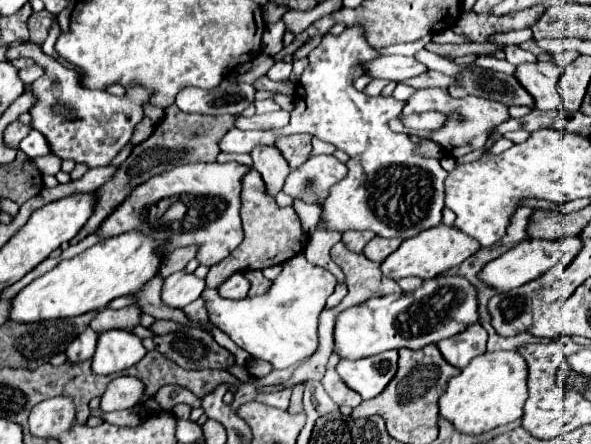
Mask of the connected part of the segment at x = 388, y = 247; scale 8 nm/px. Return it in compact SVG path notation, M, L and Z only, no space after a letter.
M374 236L366 246L364 246L364 256L368 258L368 260L372 260L372 262L382 262L386 256L390 256L398 246L400 246L400 238L392 238L392 240L388 240L388 238L382 238L382 236Z

